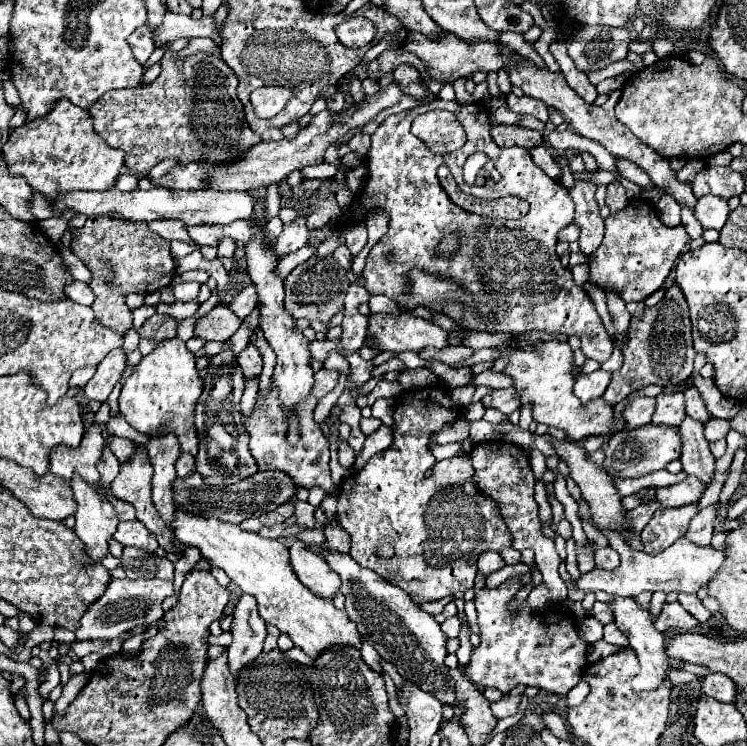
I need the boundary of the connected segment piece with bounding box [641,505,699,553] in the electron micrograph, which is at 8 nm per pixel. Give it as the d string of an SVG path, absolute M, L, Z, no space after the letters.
M697 505L677 509L659 507L641 533L643 547L651 547L651 553L661 553L669 545L673 545L679 537L685 535L691 517L695 517L697 511L699 511Z

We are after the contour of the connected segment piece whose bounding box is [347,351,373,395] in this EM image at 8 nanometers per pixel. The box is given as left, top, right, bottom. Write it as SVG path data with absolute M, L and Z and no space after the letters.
M355 351L355 353L349 353L349 355L347 355L347 361L349 361L349 365L351 365L351 381L353 381L351 393L357 395L357 391L355 391L357 385L361 385L361 383L365 383L365 381L371 379L373 363L371 363L371 361L365 361L357 351Z

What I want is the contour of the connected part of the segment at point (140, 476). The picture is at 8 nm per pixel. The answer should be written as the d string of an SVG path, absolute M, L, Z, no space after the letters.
M137 445L131 459L121 463L121 473L111 483L111 495L123 501L129 501L137 509L137 519L157 537L159 545L165 551L179 553L175 547L173 531L165 527L151 503L151 477L153 467L145 445Z

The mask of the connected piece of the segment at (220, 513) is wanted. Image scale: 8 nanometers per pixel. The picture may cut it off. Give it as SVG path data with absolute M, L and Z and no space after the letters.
M193 471L185 477L175 477L173 481L173 503L177 509L183 509L197 517L215 517L223 523L241 523L249 517L259 517L277 509L291 495L295 495L295 483L283 471L257 471L239 483L233 485L209 485L199 471Z

